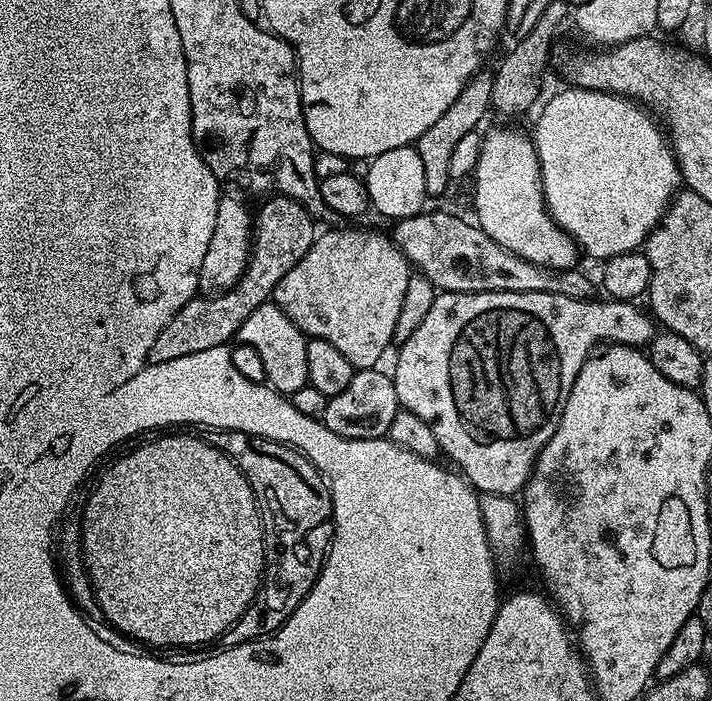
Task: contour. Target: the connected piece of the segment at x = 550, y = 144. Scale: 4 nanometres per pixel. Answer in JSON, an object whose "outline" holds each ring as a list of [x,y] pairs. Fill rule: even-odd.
{"outline":[[[564,86],[561,92],[556,92],[544,104],[540,117],[536,120],[536,132],[534,131],[534,143],[536,153],[540,159],[540,181],[544,191],[544,205],[548,207],[549,214],[557,226],[564,229],[573,240],[576,241],[579,251],[588,256],[593,256],[597,262],[603,262],[614,258],[618,254],[635,252],[643,249],[644,241],[648,235],[663,221],[664,211],[672,202],[672,197],[681,191],[682,179],[680,168],[676,164],[676,155],[672,153],[672,145],[666,135],[665,129],[658,123],[657,117],[643,104],[626,96],[615,96],[612,92],[599,92],[598,90],[586,90]]]}

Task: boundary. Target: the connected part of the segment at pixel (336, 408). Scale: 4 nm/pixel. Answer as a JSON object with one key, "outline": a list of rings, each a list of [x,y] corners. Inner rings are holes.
{"outline":[[[379,367],[356,370],[350,378],[350,384],[341,393],[327,397],[322,413],[326,430],[342,434],[347,440],[379,440],[387,437],[390,422],[394,422],[396,413],[401,411],[396,393],[396,382],[391,375],[380,372]]]}

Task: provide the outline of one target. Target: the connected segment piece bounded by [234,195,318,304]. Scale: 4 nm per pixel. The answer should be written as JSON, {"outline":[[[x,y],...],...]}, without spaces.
{"outline":[[[269,195],[261,204],[264,205],[254,212],[252,251],[248,254],[248,265],[234,288],[240,294],[254,294],[263,304],[267,304],[278,282],[282,282],[286,273],[302,262],[306,250],[310,250],[318,235],[318,224],[306,212],[300,200]]]}

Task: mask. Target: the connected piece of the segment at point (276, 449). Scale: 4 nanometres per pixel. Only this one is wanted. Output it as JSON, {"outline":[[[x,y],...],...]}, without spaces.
{"outline":[[[225,428],[207,429],[206,439],[209,444],[225,452],[250,482],[250,486],[256,492],[256,502],[264,529],[264,574],[256,599],[240,615],[240,621],[222,633],[218,641],[220,648],[233,648],[278,631],[288,621],[290,614],[294,614],[294,610],[298,610],[298,606],[310,594],[314,582],[320,576],[320,568],[328,554],[328,545],[332,542],[332,493],[327,479],[321,476],[317,468],[297,448],[291,448],[289,444],[279,444],[261,436]]]}

